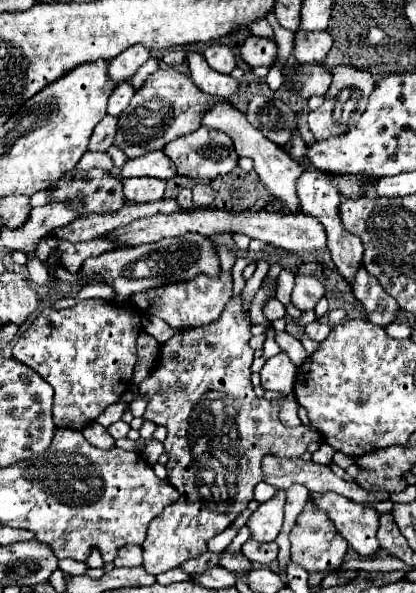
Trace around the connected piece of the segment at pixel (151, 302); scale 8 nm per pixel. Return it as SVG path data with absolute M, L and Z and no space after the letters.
M214 243L214 247L218 249L220 261L222 261L222 275L220 277L206 277L206 275L198 275L192 281L184 281L184 283L174 283L174 285L166 285L160 289L150 289L144 293L136 293L132 297L132 303L140 309L146 311L150 315L156 315L160 319L164 319L172 329L184 329L184 327L202 327L206 323L212 323L220 317L220 313L224 311L226 303L232 299L232 265L236 261L236 255L224 247Z

